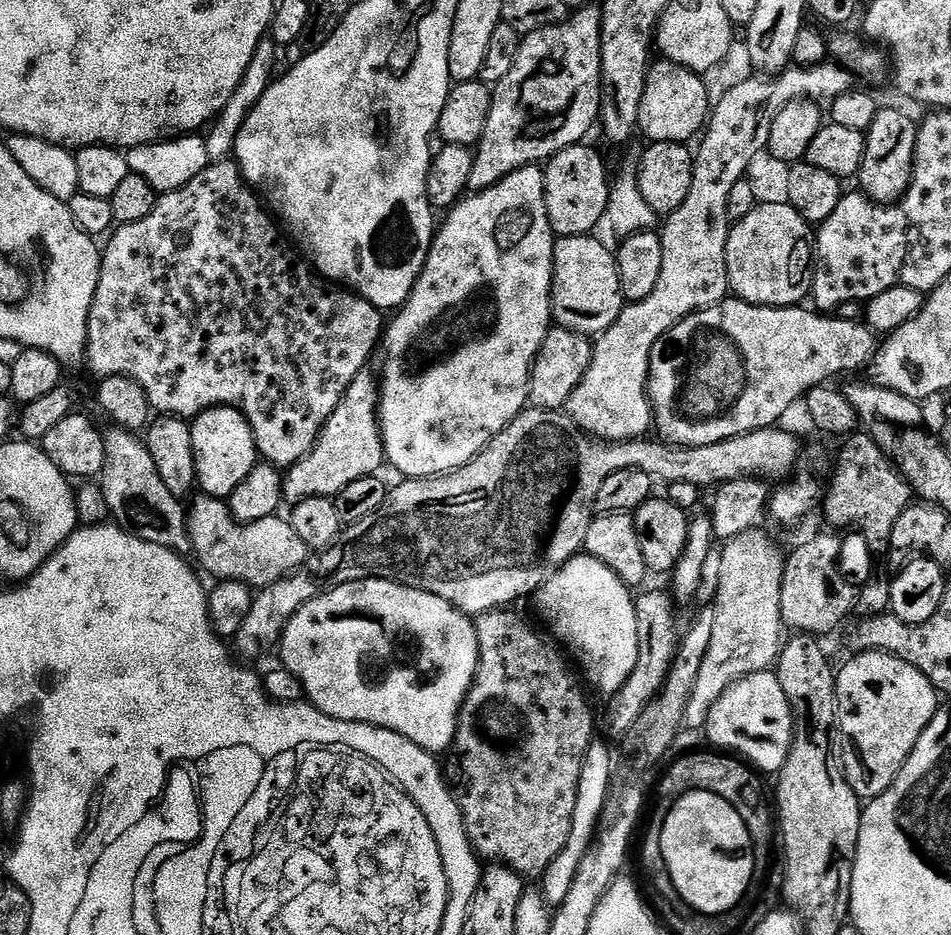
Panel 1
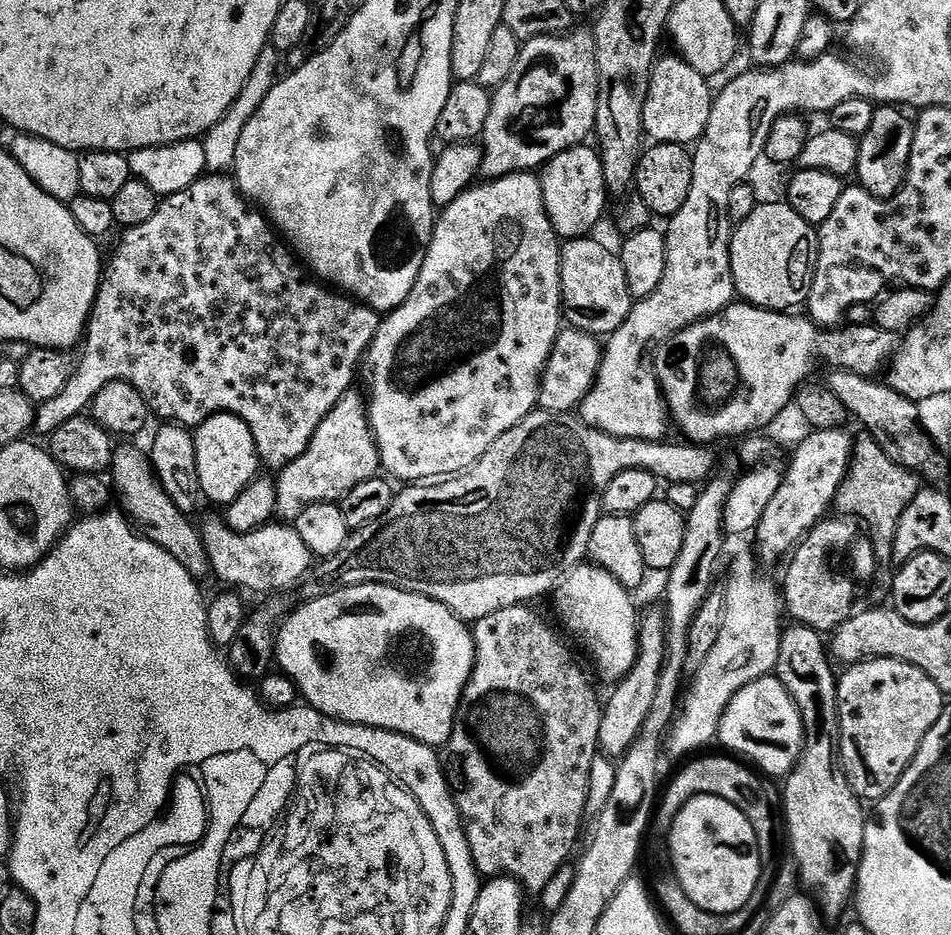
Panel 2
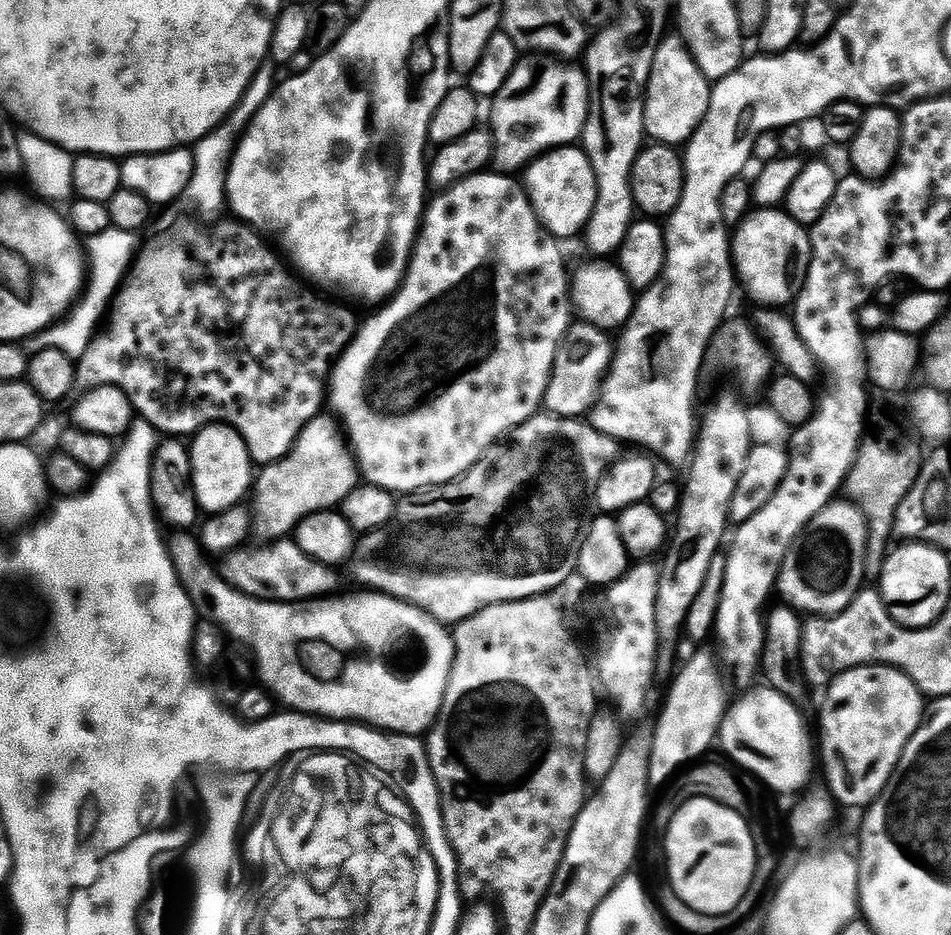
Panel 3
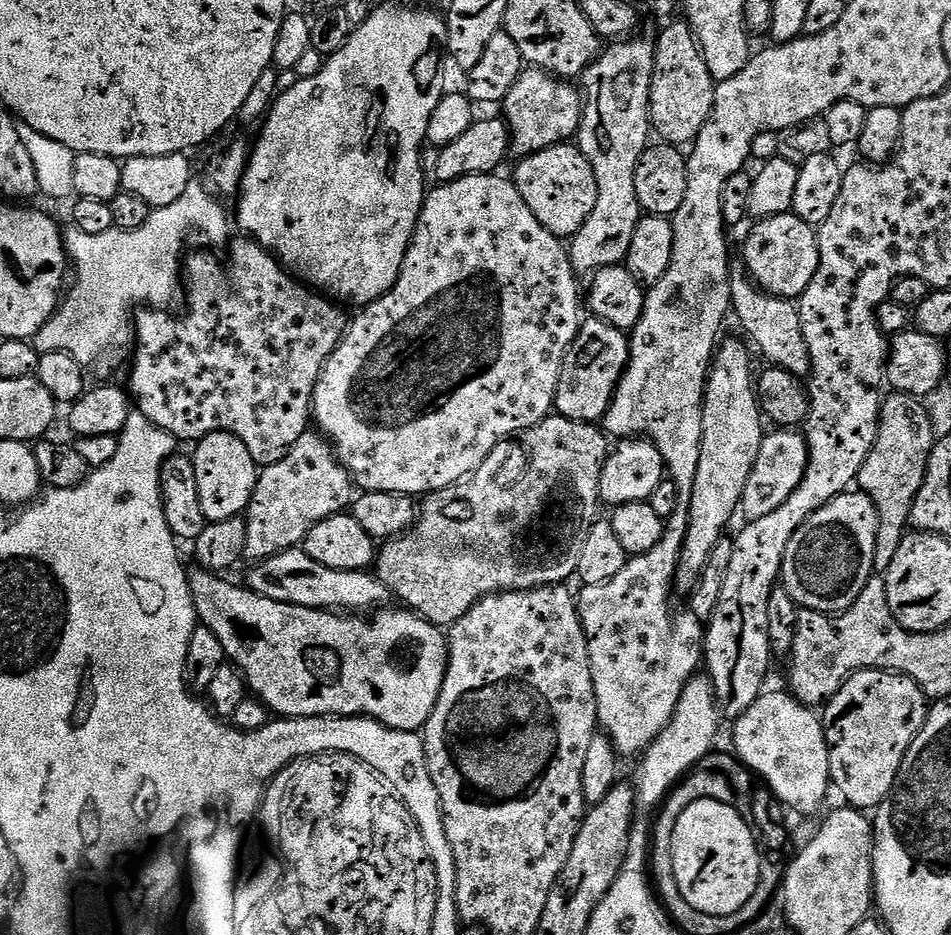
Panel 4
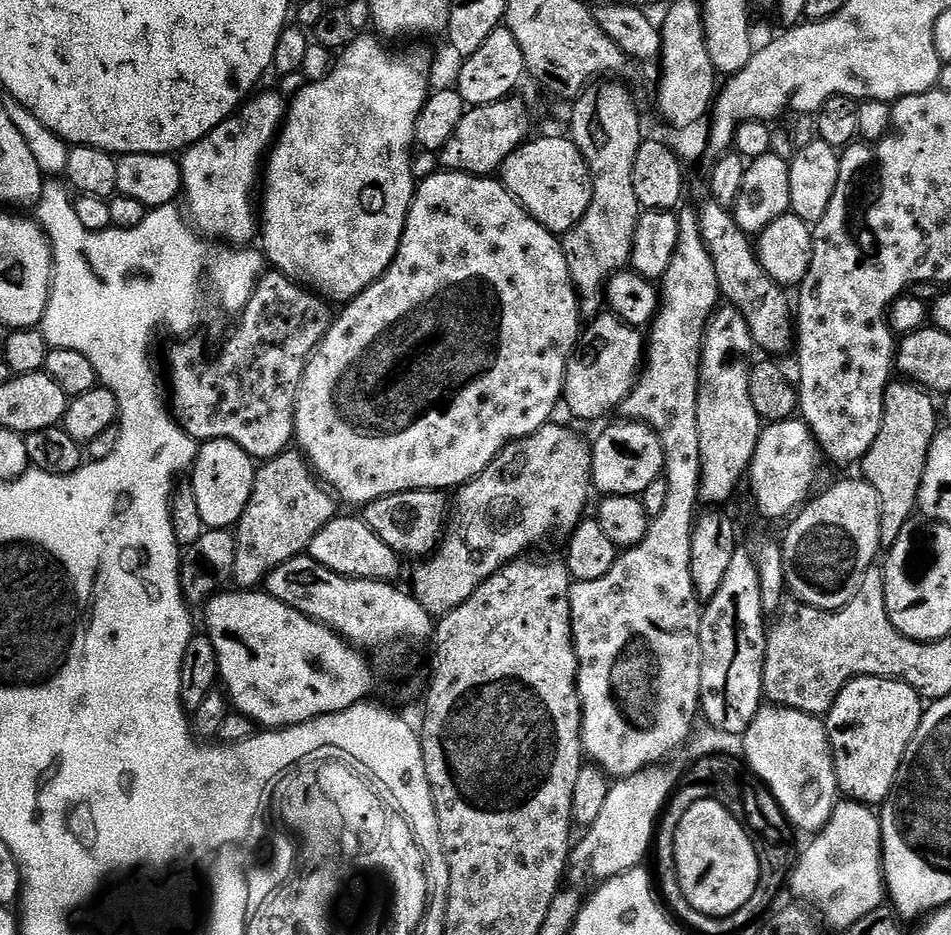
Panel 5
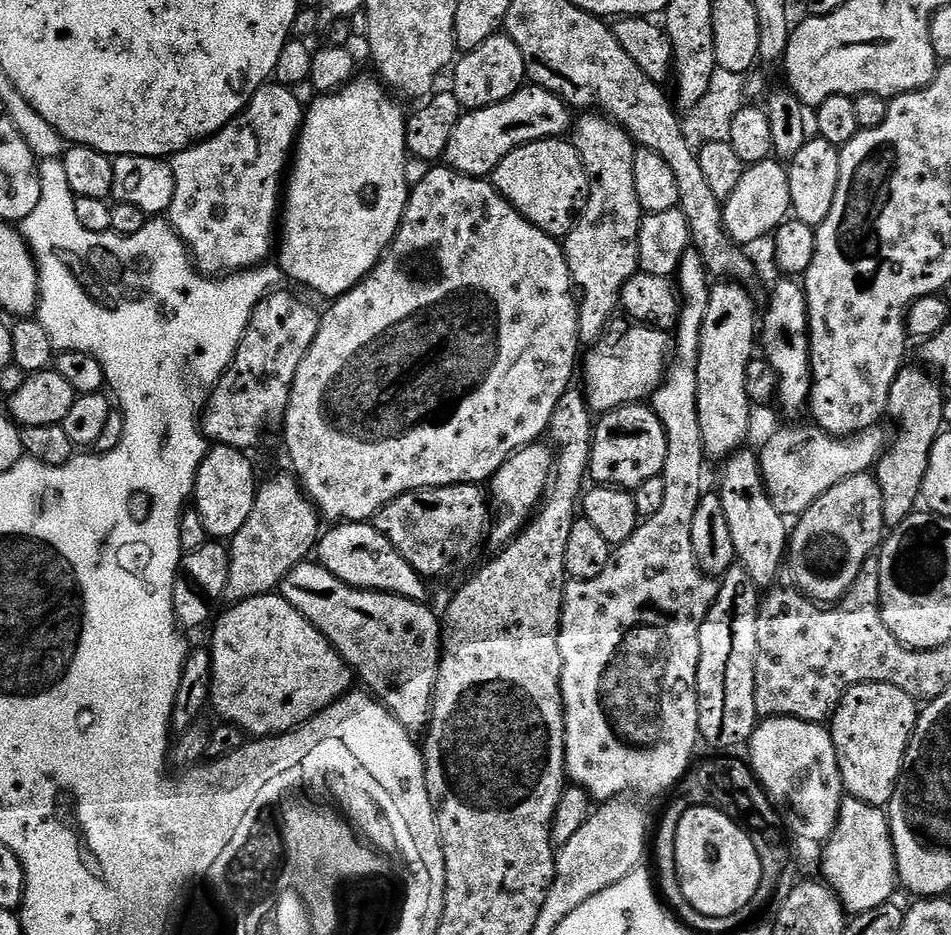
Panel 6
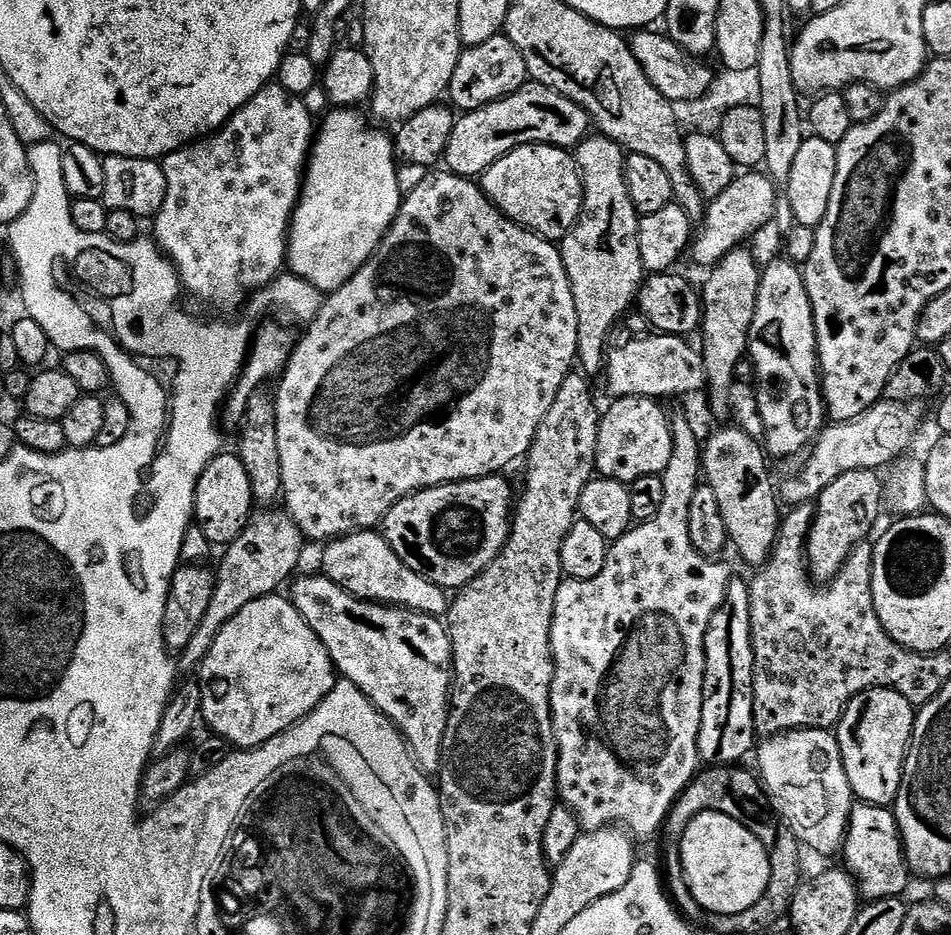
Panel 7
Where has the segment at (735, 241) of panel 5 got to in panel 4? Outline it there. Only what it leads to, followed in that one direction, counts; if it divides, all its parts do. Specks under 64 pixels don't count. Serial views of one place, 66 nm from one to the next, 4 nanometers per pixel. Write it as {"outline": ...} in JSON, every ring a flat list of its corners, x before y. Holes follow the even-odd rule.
{"outline":[[740,266,732,268,730,294,734,320,736,316,737,322,744,327,743,335,750,341,751,347,755,351,757,348,769,360,767,363,771,367,788,371,797,378,807,377,812,371,812,363,806,338,802,334,802,322,797,305,793,301,783,300,781,296,772,296,765,292]]}

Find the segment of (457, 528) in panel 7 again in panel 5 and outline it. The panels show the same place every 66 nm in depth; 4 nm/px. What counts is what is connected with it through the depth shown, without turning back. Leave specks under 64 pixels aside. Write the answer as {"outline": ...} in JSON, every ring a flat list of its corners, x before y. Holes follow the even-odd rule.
{"outline":[[421,490,418,492,399,492,386,498,363,505,362,519,386,546,390,546,401,557,419,557,437,547,438,541,446,532,446,517,450,512,450,500,443,491]]}

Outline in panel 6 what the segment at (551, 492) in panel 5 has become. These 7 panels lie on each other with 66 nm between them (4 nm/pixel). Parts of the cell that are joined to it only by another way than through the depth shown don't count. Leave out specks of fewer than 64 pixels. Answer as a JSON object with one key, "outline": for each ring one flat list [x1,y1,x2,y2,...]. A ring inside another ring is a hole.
{"outline":[[547,443,527,444,522,450,515,452,498,471,493,474,490,487,490,540,496,546,503,546,524,529,524,525,532,519,540,506,540,501,552,479,554,452]]}

